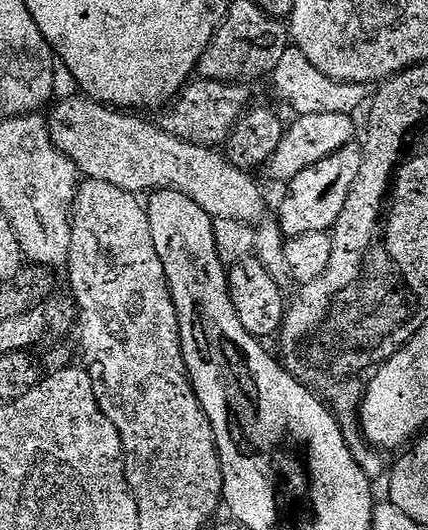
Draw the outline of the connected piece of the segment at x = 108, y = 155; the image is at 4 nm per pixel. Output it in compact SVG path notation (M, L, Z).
M85 95L69 97L61 101L50 113L47 113L49 134L55 147L65 157L69 157L77 164L78 170L90 181L111 183L111 187L119 187L128 193L138 195L148 194L159 189L178 189L207 211L207 215L214 219L235 219L244 225L252 225L257 234L255 256L265 268L273 271L276 265L284 262L286 238L281 226L265 214L265 197L261 189L252 181L250 174L244 169L235 167L228 156L217 154L218 150L204 145L192 145L175 135L165 132L160 124L149 121L140 121L140 116L130 115L125 111L118 111L108 104L94 101Z

